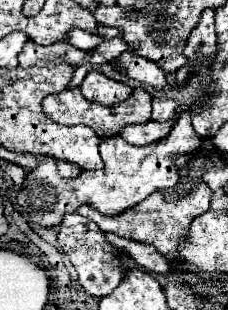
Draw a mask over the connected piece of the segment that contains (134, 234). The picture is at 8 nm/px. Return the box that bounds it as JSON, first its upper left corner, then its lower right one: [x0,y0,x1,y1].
[77,182,209,266]

